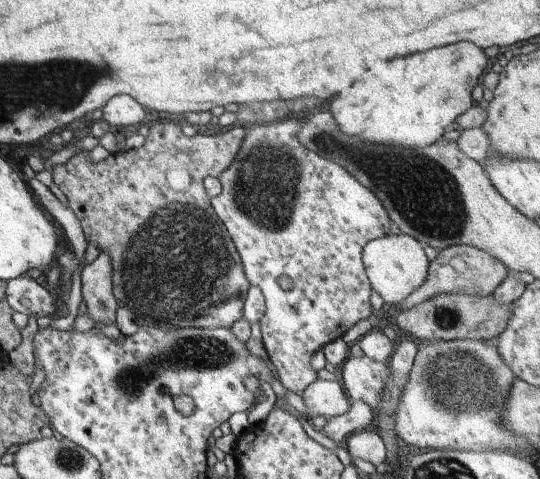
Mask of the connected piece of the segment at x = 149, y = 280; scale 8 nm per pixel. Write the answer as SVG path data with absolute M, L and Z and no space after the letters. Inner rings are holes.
M173 121L160 122L151 126L148 135L145 136L144 145L139 148L110 153L108 158L100 160L100 162L94 162L87 151L81 151L72 156L63 165L49 166L53 174L53 180L66 195L70 210L74 213L74 216L77 216L78 224L81 224L83 235L86 237L88 244L98 244L101 254L106 253L110 257L113 270L111 283L113 284L113 293L116 300L120 306L128 307L141 320L142 316L150 316L152 320L162 320L162 324L172 324L174 328L202 327L203 329L211 329L222 327L230 329L237 320L243 318L243 306L251 284L247 281L244 274L241 256L236 250L224 223L214 212L211 198L205 191L202 181L207 176L219 177L220 173L232 164L245 136L245 128L239 127L237 124L230 130L226 130L226 132L218 132L218 134L214 135L197 134L196 136L188 137L182 133L178 123ZM217 136L230 136L230 144L228 142L219 142L218 138L216 138Z

